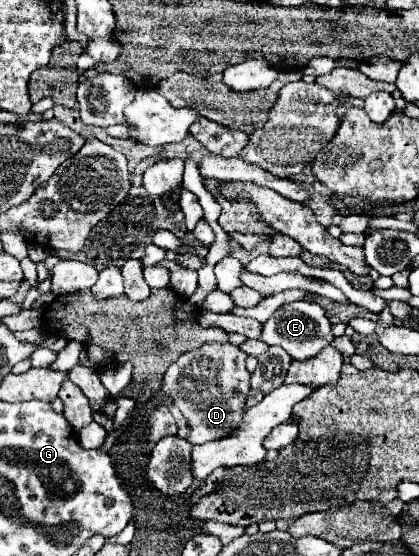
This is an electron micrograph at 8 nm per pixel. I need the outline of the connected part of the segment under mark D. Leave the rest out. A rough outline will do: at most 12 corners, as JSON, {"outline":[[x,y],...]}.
{"outline":[[231,343],[183,353],[161,393],[191,445],[229,437],[245,415],[247,353]]}

